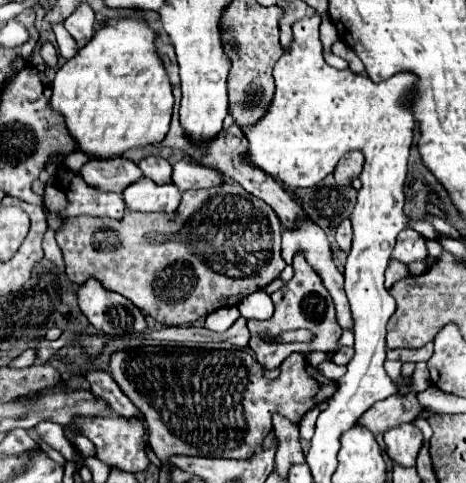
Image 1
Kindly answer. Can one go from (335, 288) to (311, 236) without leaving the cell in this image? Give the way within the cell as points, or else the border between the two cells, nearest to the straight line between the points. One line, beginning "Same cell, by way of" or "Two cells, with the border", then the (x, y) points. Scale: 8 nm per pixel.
Same cell, by way of (334, 287)

